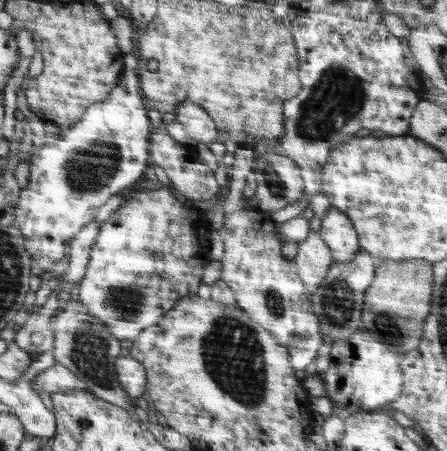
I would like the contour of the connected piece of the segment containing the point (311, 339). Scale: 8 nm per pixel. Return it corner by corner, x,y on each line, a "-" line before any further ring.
238,149
234,153
234,163
230,166
230,192
224,200
225,249
220,261
221,277
234,292
237,307
276,336
280,345
288,345
292,349
292,369
302,371
312,361
316,361
314,357
323,352
325,342
320,337
318,321
312,315
311,295
298,278
296,264
286,260
280,253
280,237
276,225
268,219
267,212
252,211
242,197
242,191
247,186
246,177
252,173
252,161
252,149

